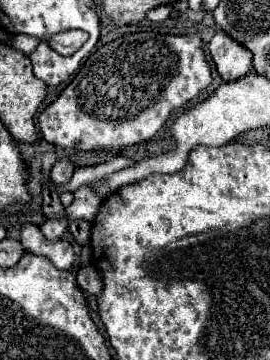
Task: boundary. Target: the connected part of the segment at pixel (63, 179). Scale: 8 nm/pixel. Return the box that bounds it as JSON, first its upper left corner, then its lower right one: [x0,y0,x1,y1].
[51,159,75,185]

